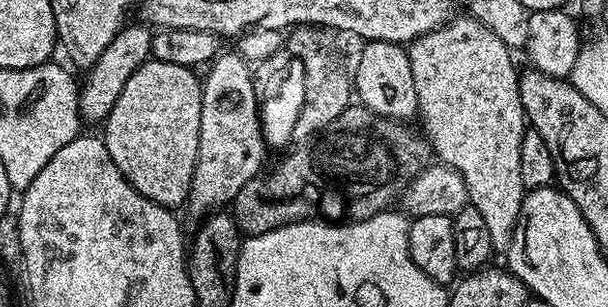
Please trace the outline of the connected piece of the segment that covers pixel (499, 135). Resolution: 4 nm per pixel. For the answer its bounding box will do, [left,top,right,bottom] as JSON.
[407,16,526,255]

